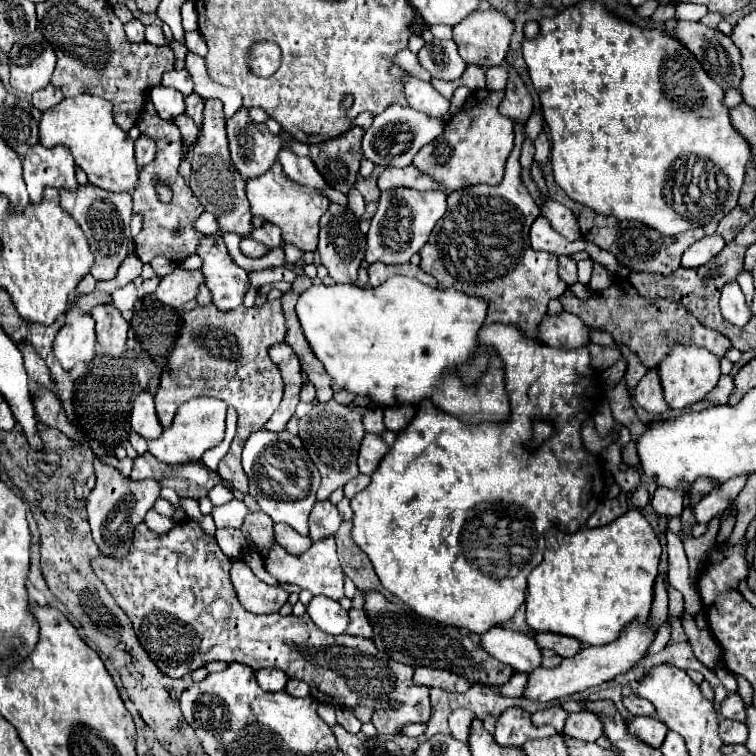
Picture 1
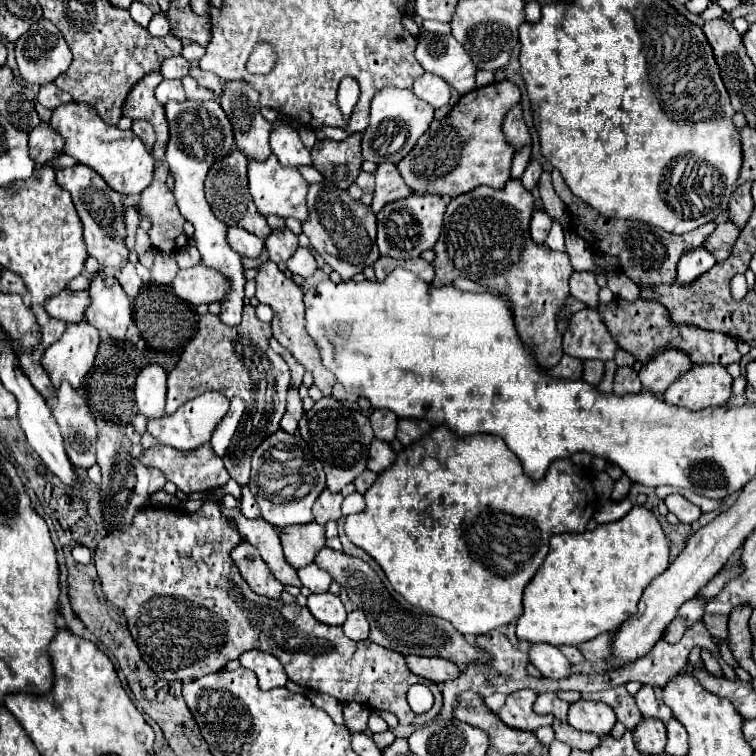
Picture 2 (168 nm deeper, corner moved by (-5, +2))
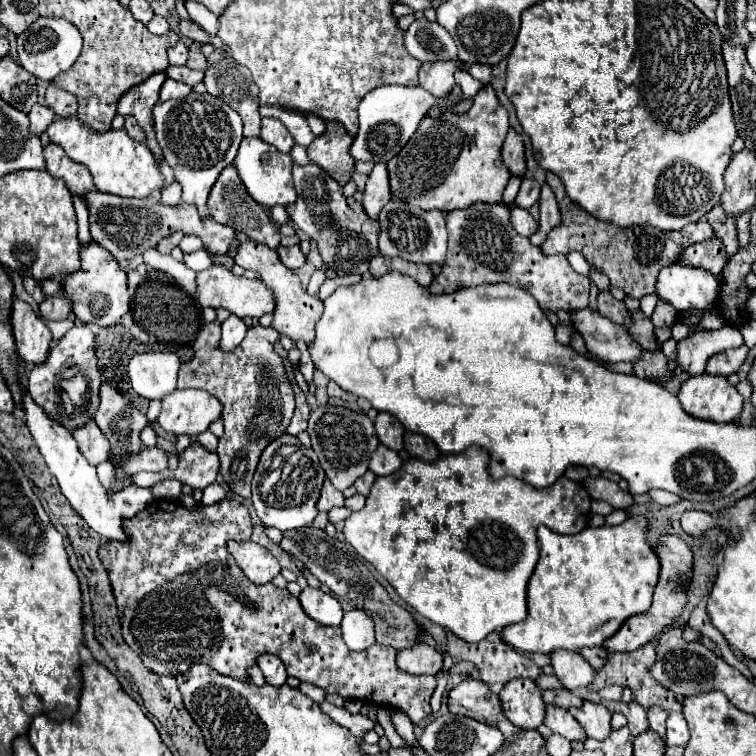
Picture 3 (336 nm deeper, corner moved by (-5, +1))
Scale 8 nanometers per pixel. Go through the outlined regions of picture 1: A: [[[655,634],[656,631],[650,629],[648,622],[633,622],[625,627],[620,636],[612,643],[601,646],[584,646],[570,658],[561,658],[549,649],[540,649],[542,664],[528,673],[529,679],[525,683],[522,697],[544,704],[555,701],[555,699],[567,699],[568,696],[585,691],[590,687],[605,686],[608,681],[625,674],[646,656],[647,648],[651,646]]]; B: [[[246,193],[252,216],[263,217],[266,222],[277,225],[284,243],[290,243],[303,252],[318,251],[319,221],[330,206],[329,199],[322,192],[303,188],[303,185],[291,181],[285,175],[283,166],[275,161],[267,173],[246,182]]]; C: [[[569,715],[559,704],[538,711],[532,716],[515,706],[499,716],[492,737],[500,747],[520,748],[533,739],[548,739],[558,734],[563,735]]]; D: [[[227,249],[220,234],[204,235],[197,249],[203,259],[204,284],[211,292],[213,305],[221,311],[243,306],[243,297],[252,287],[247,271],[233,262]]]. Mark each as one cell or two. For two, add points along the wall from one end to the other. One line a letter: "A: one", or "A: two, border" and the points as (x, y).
A: two, border (562, 658), (555, 666), (541, 666)
B: one
C: two, border (531, 716), (530, 718), (534, 726), (549, 724), (557, 734)
D: one

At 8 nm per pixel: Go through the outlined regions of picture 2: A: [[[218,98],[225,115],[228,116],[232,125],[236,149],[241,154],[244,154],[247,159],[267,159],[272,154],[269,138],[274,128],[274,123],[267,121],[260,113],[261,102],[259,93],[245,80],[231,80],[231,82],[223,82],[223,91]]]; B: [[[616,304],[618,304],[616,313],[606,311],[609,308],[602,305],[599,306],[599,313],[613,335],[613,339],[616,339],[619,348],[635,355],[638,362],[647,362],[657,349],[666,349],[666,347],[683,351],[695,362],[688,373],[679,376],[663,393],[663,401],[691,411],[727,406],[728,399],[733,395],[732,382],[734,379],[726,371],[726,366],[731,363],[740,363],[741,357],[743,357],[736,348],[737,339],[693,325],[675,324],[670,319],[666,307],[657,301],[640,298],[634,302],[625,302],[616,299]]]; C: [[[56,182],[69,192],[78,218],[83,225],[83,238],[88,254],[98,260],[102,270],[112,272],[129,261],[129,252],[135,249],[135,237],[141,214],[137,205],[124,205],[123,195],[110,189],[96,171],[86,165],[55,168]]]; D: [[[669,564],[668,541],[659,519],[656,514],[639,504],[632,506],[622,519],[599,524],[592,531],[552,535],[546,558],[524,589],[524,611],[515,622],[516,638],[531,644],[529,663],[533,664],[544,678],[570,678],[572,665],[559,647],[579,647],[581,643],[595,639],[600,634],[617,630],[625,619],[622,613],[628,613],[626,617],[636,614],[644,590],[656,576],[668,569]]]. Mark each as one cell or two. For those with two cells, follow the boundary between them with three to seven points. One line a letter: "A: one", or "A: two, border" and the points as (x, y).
A: one
B: two, border (695, 364), (718, 363), (725, 366)
C: two, border (124, 205), (124, 245), (128, 252)
D: two, border (531, 644), (546, 642), (558, 648)

